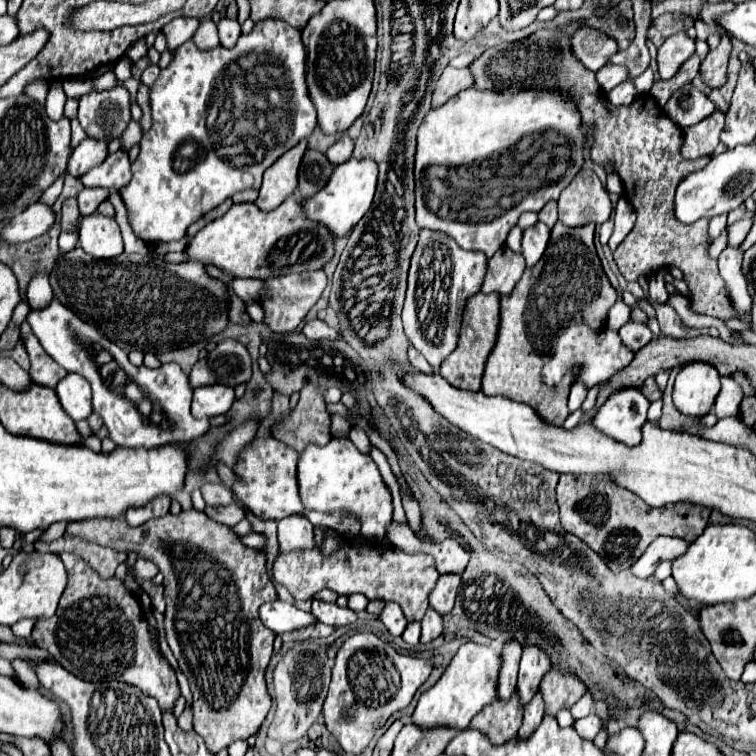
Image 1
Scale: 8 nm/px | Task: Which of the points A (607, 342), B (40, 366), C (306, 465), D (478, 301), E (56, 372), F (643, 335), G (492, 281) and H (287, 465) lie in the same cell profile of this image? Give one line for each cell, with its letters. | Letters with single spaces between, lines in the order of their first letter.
A
B E
C
D
F
G
H

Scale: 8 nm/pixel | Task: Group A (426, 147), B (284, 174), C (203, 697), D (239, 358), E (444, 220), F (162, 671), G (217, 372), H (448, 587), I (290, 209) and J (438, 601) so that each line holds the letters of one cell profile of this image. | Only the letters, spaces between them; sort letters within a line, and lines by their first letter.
A E
B
C
D G
F
H J
I

